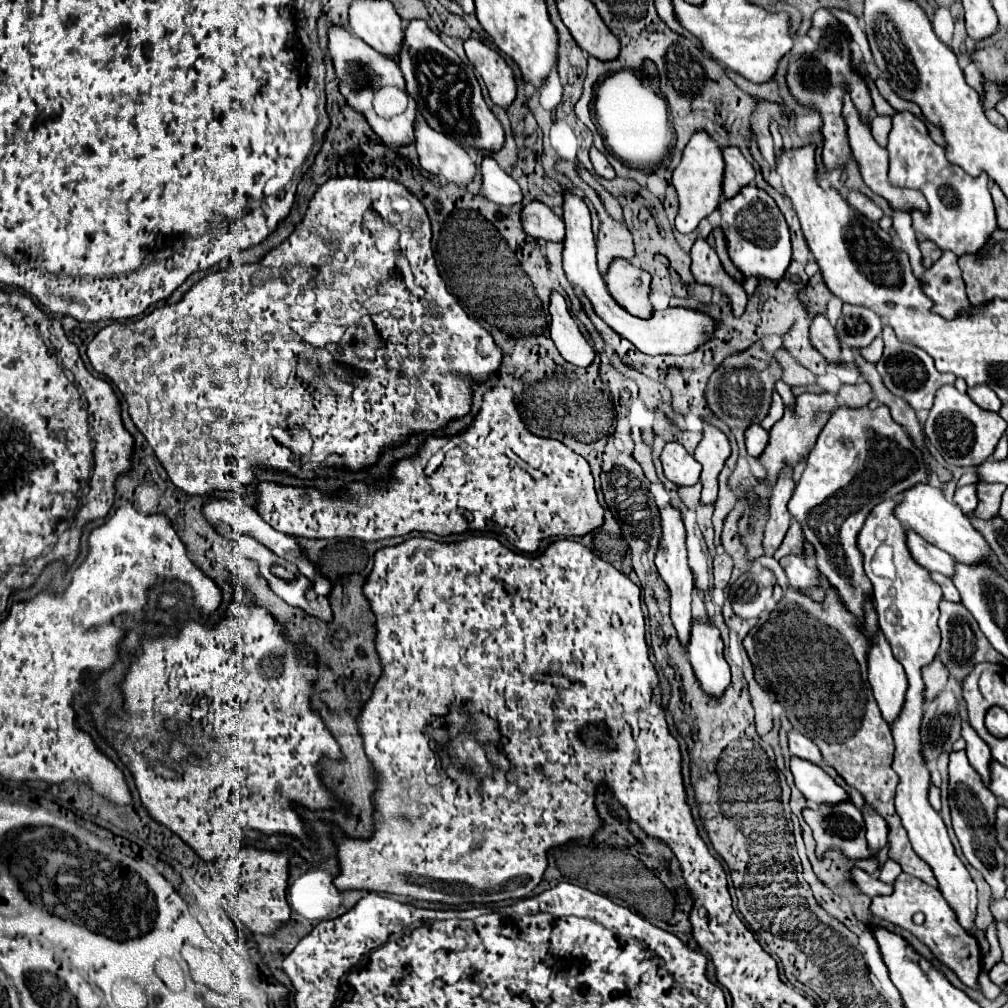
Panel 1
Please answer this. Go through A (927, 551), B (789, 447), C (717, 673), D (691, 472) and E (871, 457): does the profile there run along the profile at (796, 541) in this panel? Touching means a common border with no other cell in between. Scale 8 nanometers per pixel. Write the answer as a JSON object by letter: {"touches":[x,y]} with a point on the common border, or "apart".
{"A":"apart","B":"apart","C":"apart","D":"apart","E":{"touches":[800,527]}}

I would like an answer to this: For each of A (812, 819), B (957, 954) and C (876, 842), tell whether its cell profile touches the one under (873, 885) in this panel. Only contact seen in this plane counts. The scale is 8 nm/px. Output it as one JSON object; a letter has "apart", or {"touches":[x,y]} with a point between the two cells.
{"A":{"touches":[864,870]},"B":{"touches":[885,894]},"C":"apart"}

